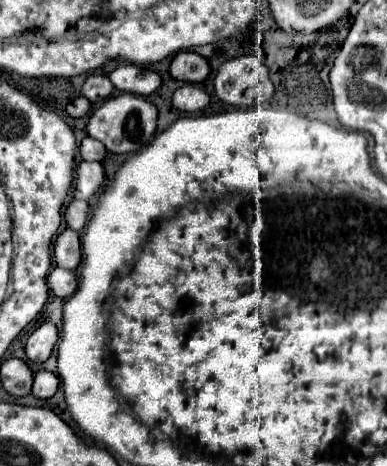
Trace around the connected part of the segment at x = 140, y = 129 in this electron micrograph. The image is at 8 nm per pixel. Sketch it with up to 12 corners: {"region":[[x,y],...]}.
{"region":[[132,93],[96,107],[88,135],[110,153],[148,145],[158,109]]}

